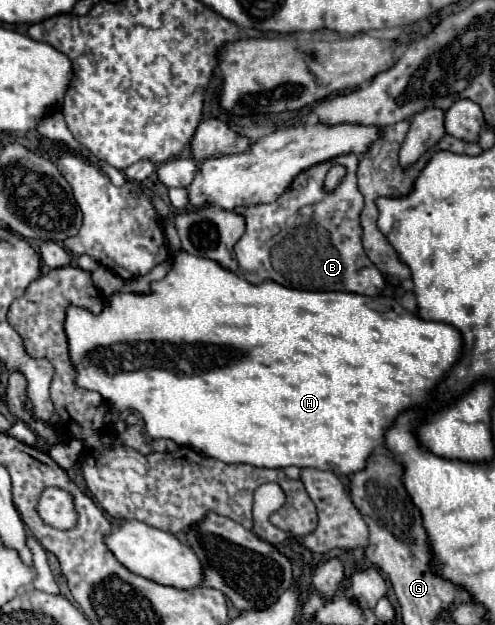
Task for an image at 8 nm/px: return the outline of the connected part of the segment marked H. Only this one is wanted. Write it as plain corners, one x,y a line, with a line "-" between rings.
180,252
168,276
162,282
152,284
150,294
124,294
118,292
106,298
104,310
94,316
84,308
70,306
66,314
66,336
70,344
70,358
78,370
78,386
90,388
108,400
112,410
134,408
152,438
170,438
180,446
190,446
206,456
222,462
244,462
256,468
318,468
330,470
338,476
352,476
366,468
370,454
384,446
384,434
394,424
398,414
414,408
424,408
434,394
434,388
444,382
452,366
462,354
462,334
444,322
422,320
420,316
402,308
394,298
360,296
346,292
306,292
284,288
272,280
258,286
248,284
234,272
224,270
214,260
198,258
188,252

